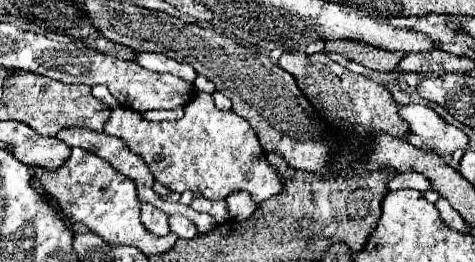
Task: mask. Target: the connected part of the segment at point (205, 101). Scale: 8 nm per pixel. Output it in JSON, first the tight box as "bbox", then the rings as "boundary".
{"bbox":[105,93,281,203],"boundary":[[[197,93],[195,99],[185,105],[185,115],[179,121],[151,123],[151,121],[145,121],[137,111],[123,109],[123,107],[113,109],[111,117],[105,125],[105,133],[125,139],[129,149],[145,159],[153,177],[159,183],[163,183],[169,189],[179,191],[179,193],[183,193],[185,189],[191,189],[193,193],[199,193],[207,199],[225,199],[233,191],[247,191],[247,193],[251,193],[253,201],[259,203],[259,201],[263,201],[271,195],[277,195],[281,191],[281,179],[267,165],[265,151],[261,149],[257,135],[249,127],[249,123],[233,111],[217,109],[215,103],[213,103],[213,97],[207,95],[207,93]]]}

